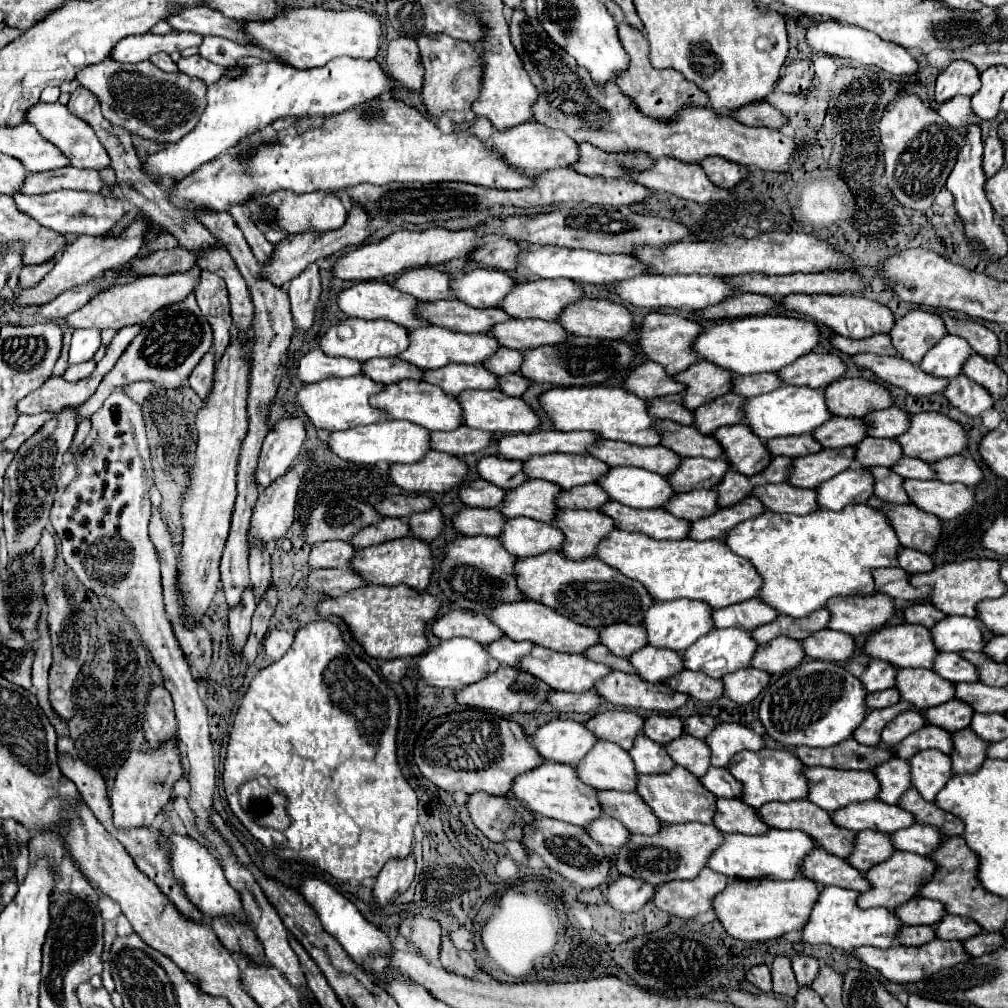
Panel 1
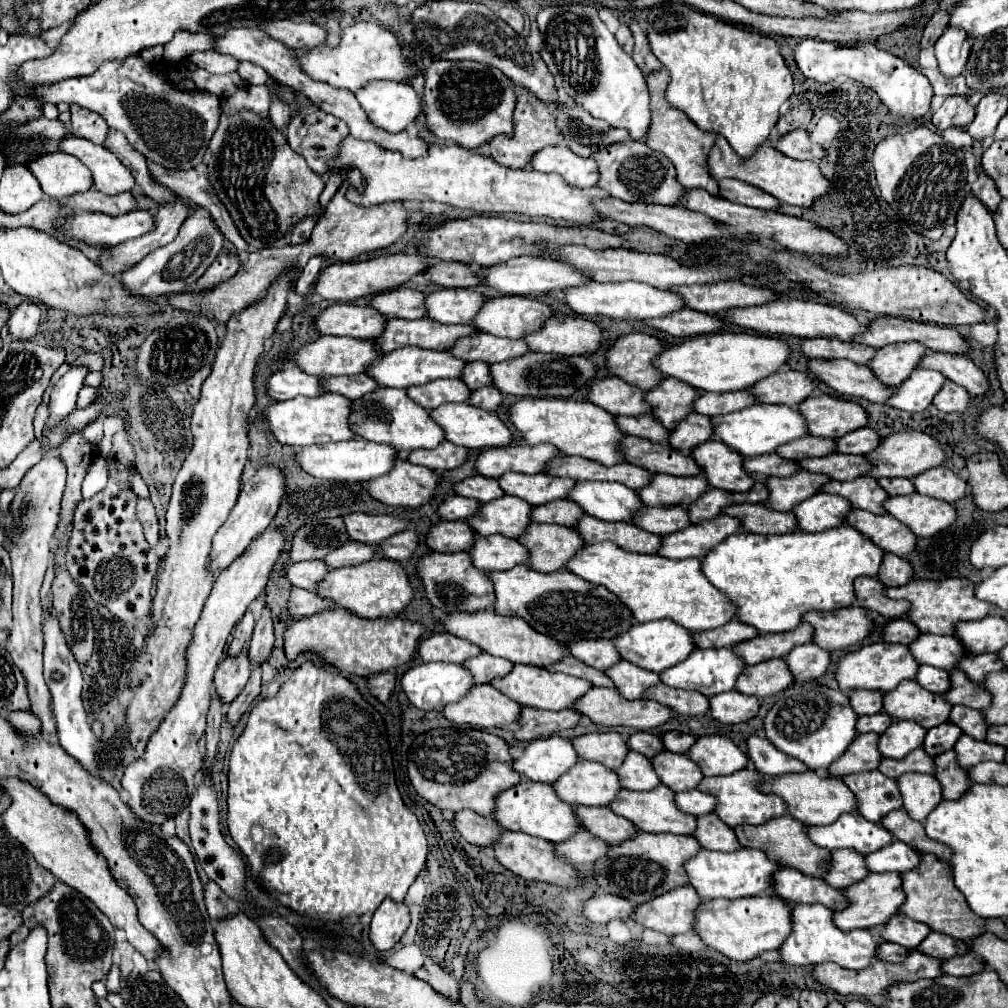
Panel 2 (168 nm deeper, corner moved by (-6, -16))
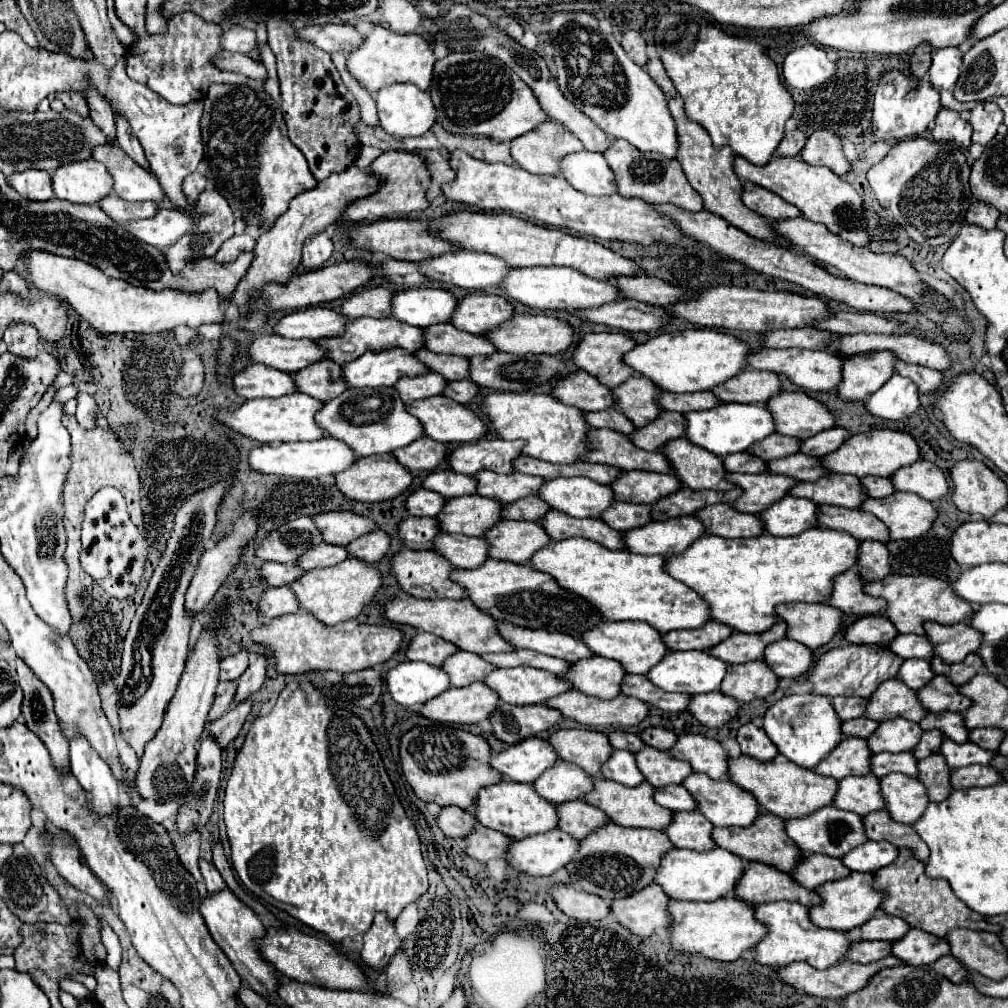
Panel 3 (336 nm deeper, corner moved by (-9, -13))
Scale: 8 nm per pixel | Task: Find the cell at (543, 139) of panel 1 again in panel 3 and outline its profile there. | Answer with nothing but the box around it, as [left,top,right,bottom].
[561,151,617,197]

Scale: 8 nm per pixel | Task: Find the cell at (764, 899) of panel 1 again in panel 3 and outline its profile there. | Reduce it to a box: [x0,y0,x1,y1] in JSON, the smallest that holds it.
[667,897,765,961]

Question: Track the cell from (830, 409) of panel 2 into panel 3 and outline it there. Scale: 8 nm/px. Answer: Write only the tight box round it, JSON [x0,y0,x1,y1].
[767,391,835,439]

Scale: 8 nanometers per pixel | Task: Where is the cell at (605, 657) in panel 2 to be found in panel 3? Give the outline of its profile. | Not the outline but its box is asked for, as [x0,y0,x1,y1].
[497,621,593,663]

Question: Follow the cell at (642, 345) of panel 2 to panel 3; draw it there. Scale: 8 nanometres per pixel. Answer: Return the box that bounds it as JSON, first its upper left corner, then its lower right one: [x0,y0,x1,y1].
[573,333,635,389]

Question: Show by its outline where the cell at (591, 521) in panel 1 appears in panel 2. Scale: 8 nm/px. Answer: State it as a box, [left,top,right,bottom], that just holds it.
[518,524,586,572]

